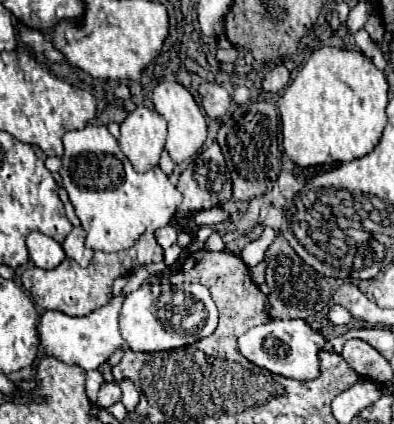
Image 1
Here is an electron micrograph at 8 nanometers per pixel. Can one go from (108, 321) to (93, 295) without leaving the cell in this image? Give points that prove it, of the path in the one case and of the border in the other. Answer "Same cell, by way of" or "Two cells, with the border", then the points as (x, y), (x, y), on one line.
Two cells, with the border (45, 311), (53, 310), (75, 317), (87, 316), (96, 308), (105, 306), (112, 296)

